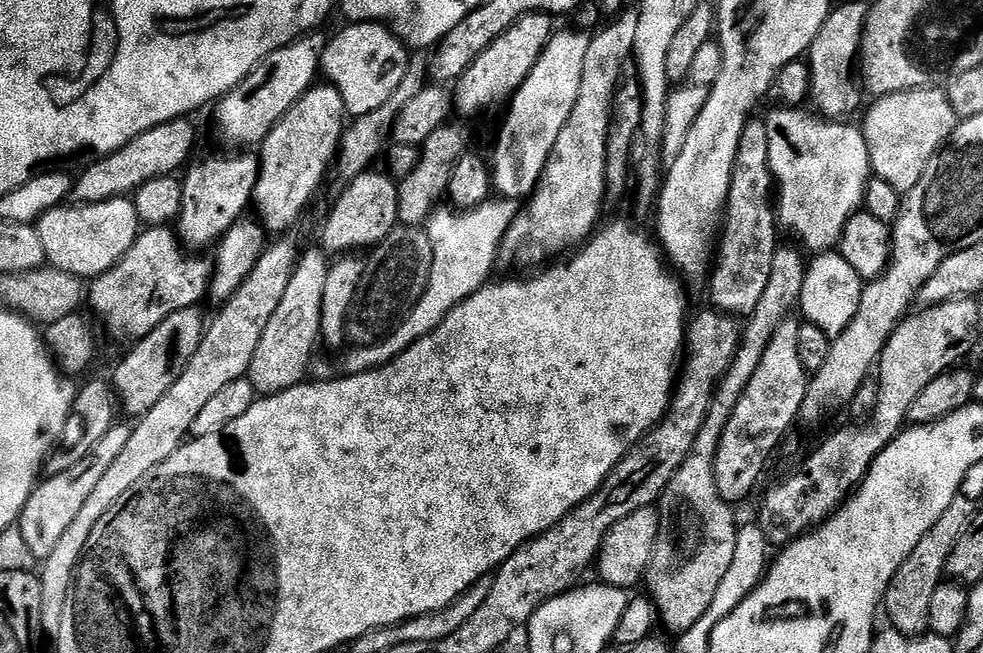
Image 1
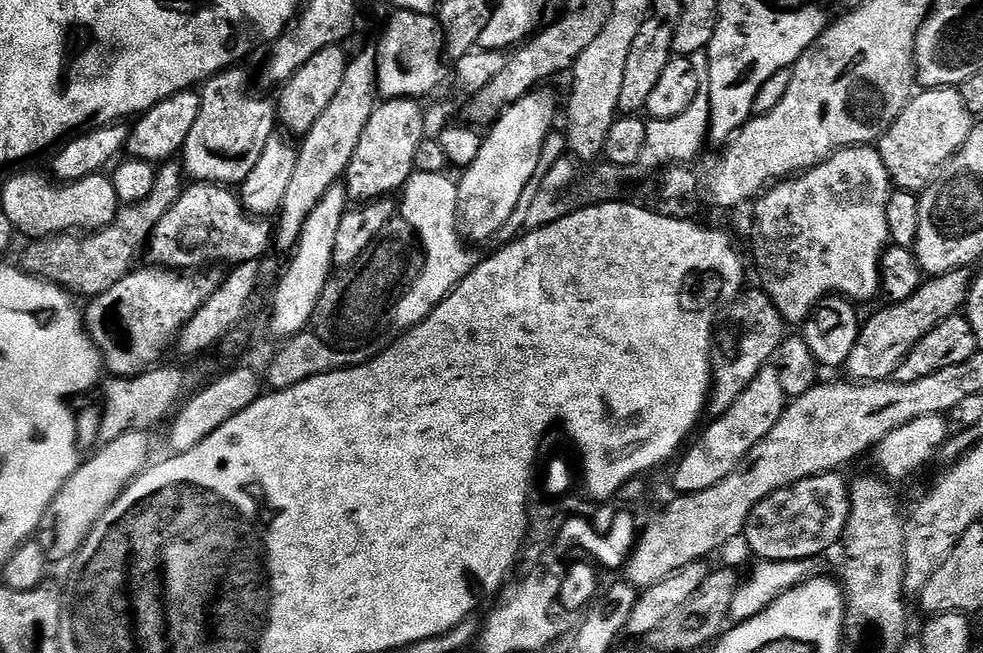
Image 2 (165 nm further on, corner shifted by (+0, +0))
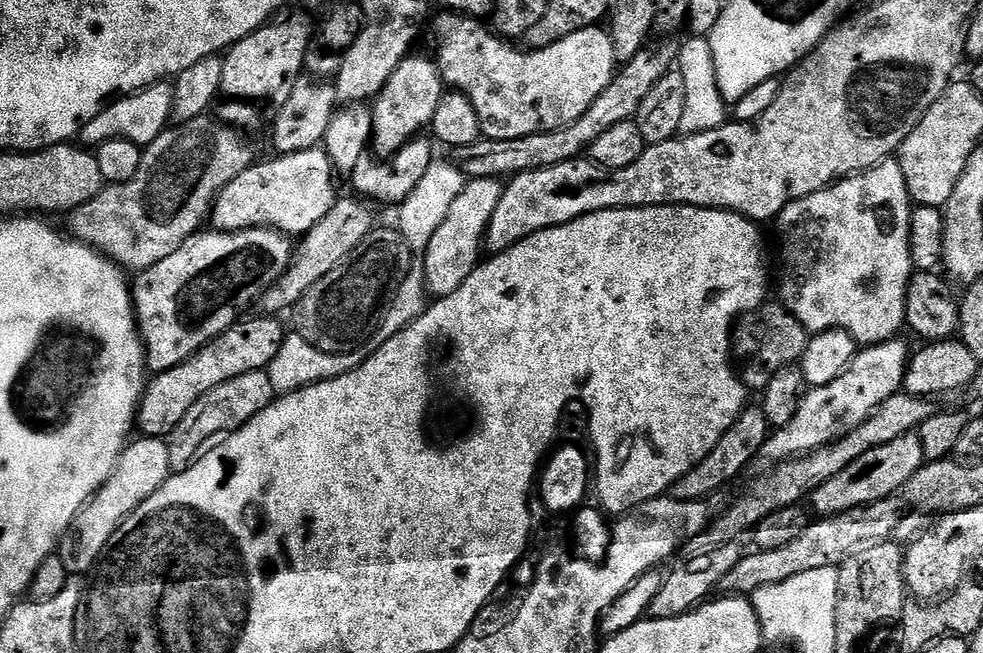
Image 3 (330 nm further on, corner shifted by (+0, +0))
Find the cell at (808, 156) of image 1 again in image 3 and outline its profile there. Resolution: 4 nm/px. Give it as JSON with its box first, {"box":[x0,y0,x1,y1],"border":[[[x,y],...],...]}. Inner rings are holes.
{"box":[774,158,914,346],"border":[[[889,158],[781,210],[774,221],[784,259],[779,299],[809,333],[842,328],[860,346],[901,335],[900,327],[906,324],[906,290],[914,271],[910,258],[913,207],[900,161]]]}

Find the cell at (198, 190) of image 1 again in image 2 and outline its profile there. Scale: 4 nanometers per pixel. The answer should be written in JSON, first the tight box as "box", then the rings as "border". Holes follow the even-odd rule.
{"box":[182,66,278,186],"border":[[[244,66],[223,68],[217,76],[205,80],[200,93],[200,113],[194,118],[194,126],[186,137],[182,153],[182,168],[191,179],[206,184],[222,184],[239,186],[254,170],[258,158],[262,158],[262,150],[266,150],[266,142],[278,132],[278,104],[275,99],[267,100],[264,96],[252,92],[252,80]]]}

